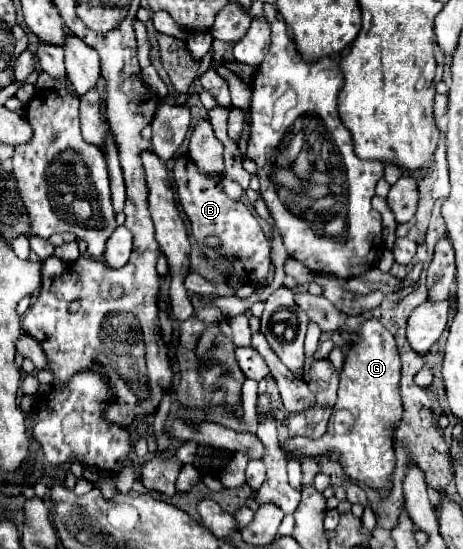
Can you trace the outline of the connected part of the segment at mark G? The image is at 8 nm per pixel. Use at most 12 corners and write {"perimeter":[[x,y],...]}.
{"perimeter":[[378,320],[348,350],[326,434],[290,456],[336,452],[348,478],[390,492],[402,364]]}

